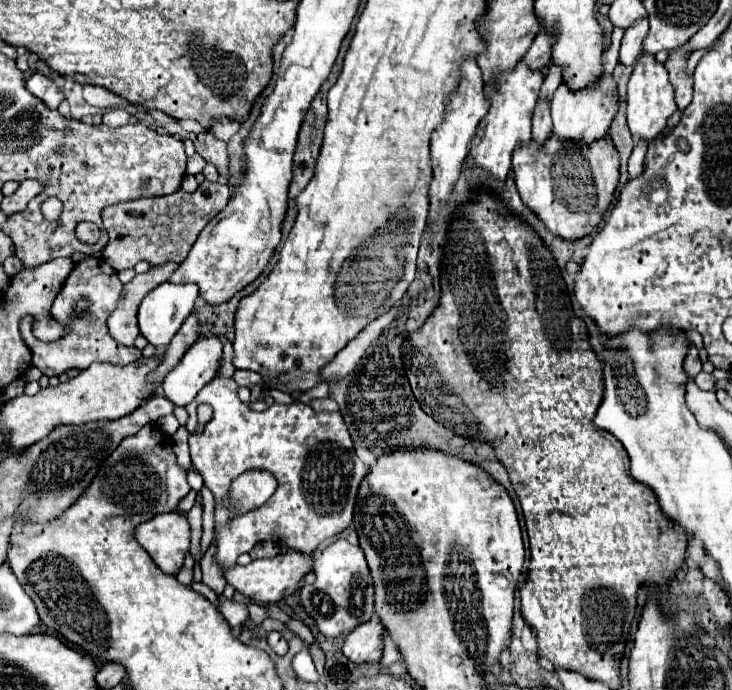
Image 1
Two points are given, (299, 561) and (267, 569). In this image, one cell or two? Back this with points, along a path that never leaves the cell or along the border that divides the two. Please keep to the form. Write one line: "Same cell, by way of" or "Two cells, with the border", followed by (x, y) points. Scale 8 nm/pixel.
Same cell, by way of (280, 578)

